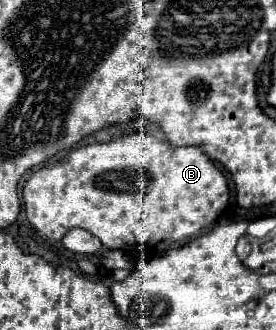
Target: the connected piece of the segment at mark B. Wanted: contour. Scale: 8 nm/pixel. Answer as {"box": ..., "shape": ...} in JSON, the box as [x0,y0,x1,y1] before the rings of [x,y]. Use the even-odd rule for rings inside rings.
{"box":[23,134,230,257],"shape":[[[129,134],[111,142],[87,144],[69,152],[67,158],[35,170],[23,186],[27,220],[47,238],[61,240],[71,228],[85,228],[108,249],[145,246],[147,257],[165,253],[172,243],[186,242],[213,226],[229,206],[230,190],[225,176],[197,146],[175,148],[149,134]]]}

